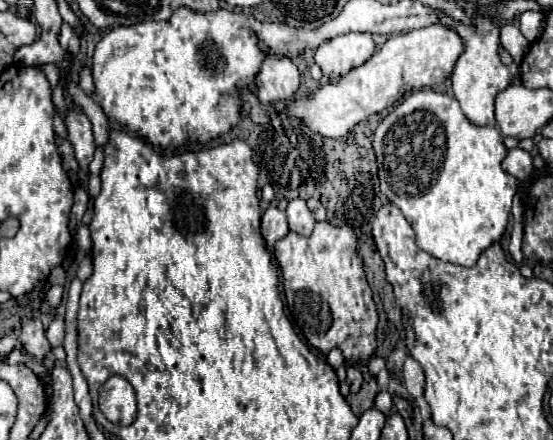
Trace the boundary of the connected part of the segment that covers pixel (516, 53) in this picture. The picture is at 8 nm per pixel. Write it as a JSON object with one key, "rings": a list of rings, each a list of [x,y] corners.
{"rings":[[[509,24],[509,26],[501,28],[501,46],[511,54],[515,64],[521,64],[523,56],[529,52],[531,44],[515,24]]]}

